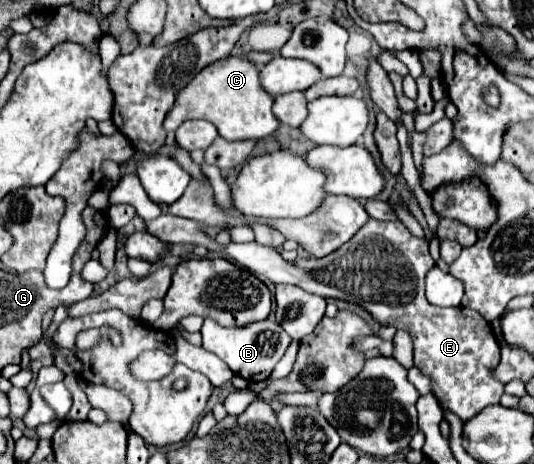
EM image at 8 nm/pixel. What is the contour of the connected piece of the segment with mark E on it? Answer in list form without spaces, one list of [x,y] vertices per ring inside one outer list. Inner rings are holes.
[[[161,214],[159,218],[145,222],[145,228],[149,234],[155,234],[171,244],[191,242],[205,246],[209,252],[229,254],[229,258],[237,260],[241,268],[259,278],[269,278],[275,284],[295,284],[321,298],[357,304],[381,326],[407,330],[413,338],[413,362],[419,364],[419,370],[431,378],[433,396],[439,400],[443,410],[453,412],[461,420],[473,418],[485,406],[499,404],[505,386],[491,376],[501,358],[499,342],[491,330],[491,324],[471,308],[439,308],[427,302],[425,274],[435,264],[429,254],[429,242],[413,236],[399,220],[383,222],[371,218],[347,244],[343,244],[343,248],[331,252],[331,256],[319,260],[309,258],[297,264],[285,262],[275,248],[259,246],[257,242],[231,242],[221,248],[203,234],[197,222],[171,214]]]

